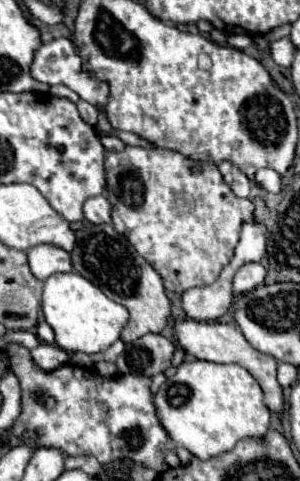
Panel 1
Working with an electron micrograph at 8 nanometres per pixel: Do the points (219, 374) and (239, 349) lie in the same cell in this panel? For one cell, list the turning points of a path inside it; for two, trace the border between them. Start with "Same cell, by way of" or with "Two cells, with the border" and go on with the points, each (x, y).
Two cells, with the border (189, 358), (197, 358), (220, 364), (237, 364), (244, 367), (255, 378), (255, 381), (259, 383), (261, 389), (263, 389), (265, 405), (272, 412)

